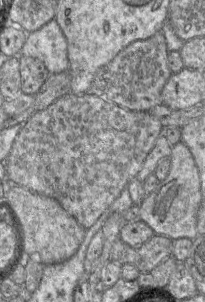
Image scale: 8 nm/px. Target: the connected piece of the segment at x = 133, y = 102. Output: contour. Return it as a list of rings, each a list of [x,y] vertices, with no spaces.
[[[162,31],[145,40],[137,40],[98,70],[88,93],[109,100],[125,109],[147,112],[162,104],[162,90],[172,75],[168,66],[168,53]]]

